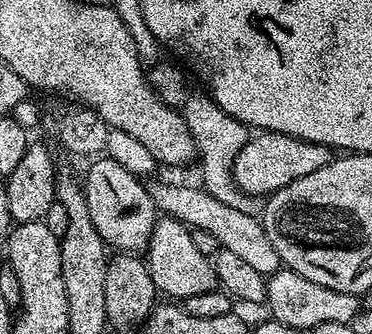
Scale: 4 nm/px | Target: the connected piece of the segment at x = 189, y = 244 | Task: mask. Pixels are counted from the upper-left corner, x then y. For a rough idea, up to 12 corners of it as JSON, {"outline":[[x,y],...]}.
{"outline":[[158,217],[147,251],[155,288],[169,300],[218,289],[210,255],[190,227]]}

